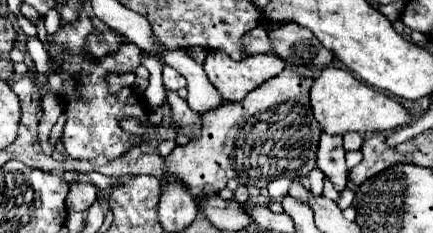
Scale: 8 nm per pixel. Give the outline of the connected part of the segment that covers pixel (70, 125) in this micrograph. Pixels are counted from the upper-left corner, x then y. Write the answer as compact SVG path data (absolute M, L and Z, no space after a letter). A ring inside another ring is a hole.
M73 21L73 23L65 23L57 29L55 35L47 37L49 45L61 45L63 53L53 55L49 53L49 73L39 73L39 71L29 71L29 77L37 83L37 87L41 91L49 89L49 75L55 73L63 79L63 87L61 87L61 95L59 101L63 103L63 113L65 113L65 129L63 129L63 137L61 137L61 145L65 149L65 153L73 159L95 159L99 155L103 155L105 159L113 161L117 159L121 153L129 151L135 145L147 143L151 139L157 137L161 125L155 125L149 121L147 117L147 107L143 103L141 97L135 97L133 87L121 87L119 93L111 93L109 91L109 83L107 77L111 73L127 73L127 71L135 71L141 65L143 53L139 47L135 47L133 43L125 41L119 45L117 53L105 55L101 59L97 57L89 57L85 53L85 43L87 37L91 33L91 27L85 25L83 21ZM133 117L137 119L143 127L145 127L145 135L135 137L127 131L121 129L121 121Z

